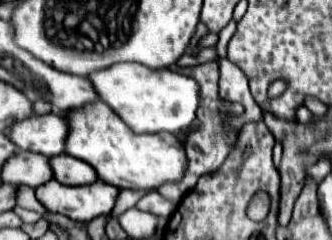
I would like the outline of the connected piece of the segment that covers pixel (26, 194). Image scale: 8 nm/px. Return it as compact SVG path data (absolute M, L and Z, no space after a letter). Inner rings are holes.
M19 185L17 187L17 203L19 203L19 207L31 209L31 211L39 211L41 215L47 215L45 207L39 205L39 201L35 201L35 189L31 189L27 185Z

